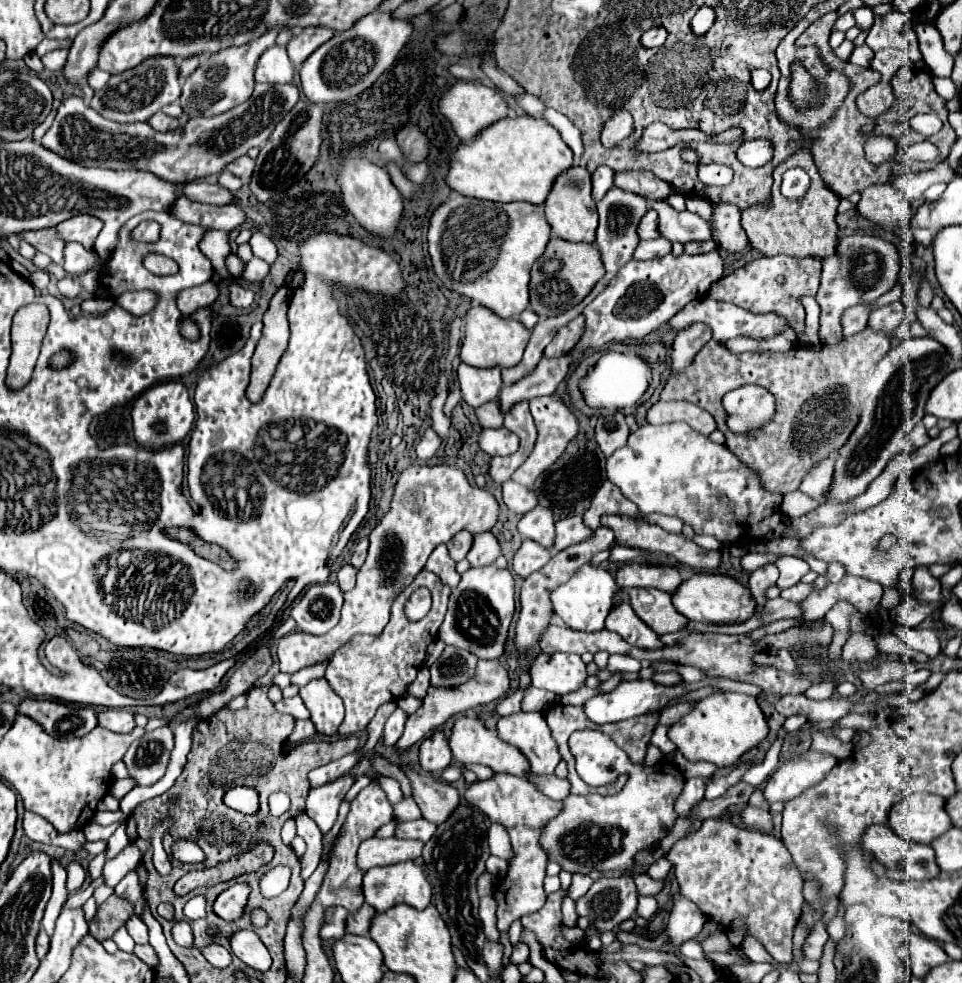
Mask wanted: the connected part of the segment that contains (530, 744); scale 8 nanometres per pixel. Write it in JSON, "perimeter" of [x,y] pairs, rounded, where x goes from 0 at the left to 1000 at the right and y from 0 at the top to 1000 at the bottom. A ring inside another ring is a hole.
{"perimeter":[[[538,724],[518,732],[518,749],[543,763],[557,787],[576,787],[582,775],[580,757],[561,724]]]}

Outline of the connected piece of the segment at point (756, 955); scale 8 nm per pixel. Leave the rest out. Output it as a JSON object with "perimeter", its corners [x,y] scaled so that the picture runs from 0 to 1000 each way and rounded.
{"perimeter":[[[775,952],[775,970],[782,979],[798,979],[798,968],[786,954]]]}

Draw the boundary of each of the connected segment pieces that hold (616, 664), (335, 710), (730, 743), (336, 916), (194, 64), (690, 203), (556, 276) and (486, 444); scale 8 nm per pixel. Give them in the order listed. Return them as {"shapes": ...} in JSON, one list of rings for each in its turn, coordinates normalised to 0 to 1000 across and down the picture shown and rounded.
{"shapes":[[[[638,665],[638,667],[634,667],[634,673],[631,674],[629,681],[634,684],[665,684],[665,673],[655,667]]],[[[337,690],[322,692],[316,700],[312,700],[312,708],[324,726],[322,732],[326,734],[328,743],[337,749],[349,747],[358,730],[358,718],[343,696]]],[[[746,704],[726,712],[721,722],[696,741],[694,751],[717,775],[738,775],[746,781],[759,781],[765,779],[778,763],[790,759],[798,745],[796,730],[784,708]]],[[[347,924],[339,928],[339,936],[337,936],[337,944],[333,946],[335,954],[356,954],[360,950],[360,934],[362,928],[358,924]]],[[[200,57],[200,59],[195,59],[195,61],[189,61],[187,63],[187,67],[185,67],[185,71],[187,71],[187,79],[191,81],[191,79],[195,79],[206,67],[208,67],[208,63],[206,61],[210,61],[208,57]]],[[[715,199],[715,201],[713,201],[713,212],[715,212],[717,216],[728,218],[728,220],[730,220],[730,222],[732,222],[736,228],[740,228],[740,208],[738,208],[736,203]]],[[[574,242],[570,246],[568,256],[553,271],[551,285],[551,313],[561,323],[572,323],[586,319],[588,315],[603,309],[617,289],[626,283],[628,271],[624,264],[624,256],[615,248],[597,248],[584,242]]],[[[505,435],[505,437],[501,437],[501,444],[497,450],[499,450],[499,456],[507,464],[530,464],[541,454],[538,444],[526,435],[518,435],[518,437]]]]}

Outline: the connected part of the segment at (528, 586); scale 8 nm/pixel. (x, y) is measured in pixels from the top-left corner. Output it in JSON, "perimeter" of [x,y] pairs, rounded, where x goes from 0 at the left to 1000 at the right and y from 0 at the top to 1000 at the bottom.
{"perimeter":[[[624,535],[622,539],[617,539],[617,543],[613,547],[609,547],[609,551],[601,551],[597,555],[590,555],[588,560],[582,560],[580,564],[576,564],[572,568],[572,572],[563,578],[557,580],[555,584],[551,584],[541,600],[541,625],[538,625],[538,633],[536,633],[536,647],[534,647],[534,657],[538,663],[549,663],[568,643],[568,637],[572,637],[572,631],[576,627],[576,621],[572,616],[572,604],[574,600],[578,600],[582,594],[590,592],[593,586],[597,586],[601,582],[603,576],[611,574],[613,568],[626,560],[632,560],[638,551],[638,541]]]}

